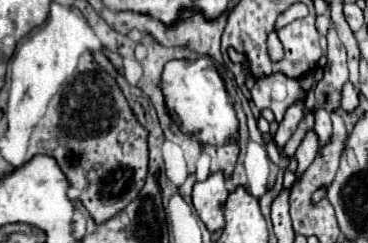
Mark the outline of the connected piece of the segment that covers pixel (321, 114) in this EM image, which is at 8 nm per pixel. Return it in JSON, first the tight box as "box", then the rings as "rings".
{"box":[315,108,333,144],"rings":[[[319,108],[315,116],[317,116],[317,118],[315,118],[315,132],[317,132],[317,136],[319,136],[319,142],[325,144],[325,142],[331,138],[331,130],[333,130],[329,112],[323,110],[323,108]]]}

